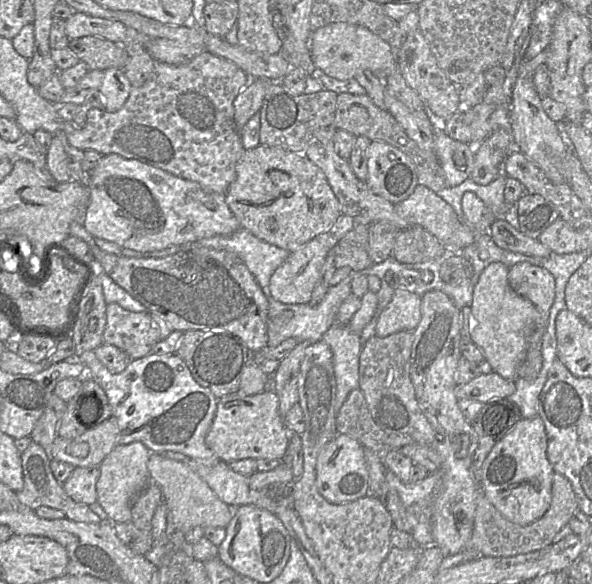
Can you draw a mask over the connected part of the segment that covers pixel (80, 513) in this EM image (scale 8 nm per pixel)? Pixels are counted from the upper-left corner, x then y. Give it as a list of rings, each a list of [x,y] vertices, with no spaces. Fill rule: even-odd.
[[[31,441],[28,448],[21,454],[24,486],[22,490],[16,492],[19,501],[32,510],[36,510],[40,506],[47,506],[62,510],[66,515],[65,518],[75,522],[101,522],[101,519],[90,509],[89,505],[76,502],[66,494],[63,484],[60,484],[56,480],[53,472],[51,471],[49,466],[50,460],[51,457],[49,453],[47,453],[42,446]]]

